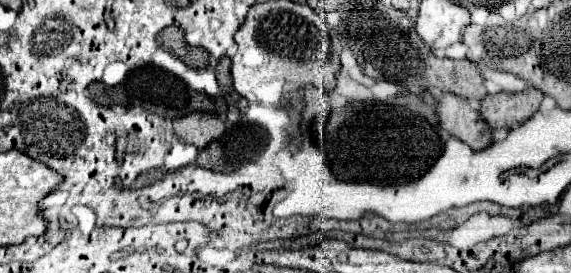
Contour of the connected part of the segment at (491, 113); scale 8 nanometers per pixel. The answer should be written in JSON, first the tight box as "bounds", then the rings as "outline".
{"bounds":[480,86,544,130],"outline":[[[532,86],[520,94],[510,94],[510,92],[500,92],[494,96],[488,94],[482,100],[480,114],[492,130],[514,128],[538,112],[542,98],[544,94]]]}

